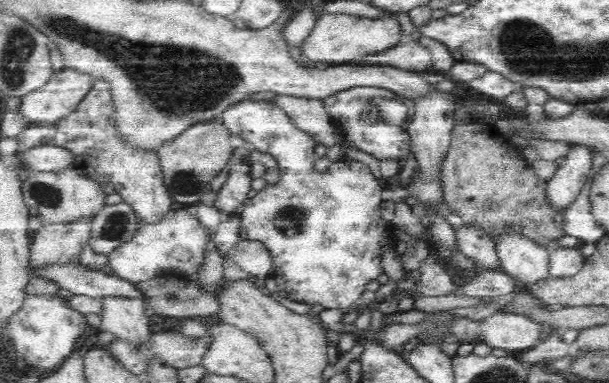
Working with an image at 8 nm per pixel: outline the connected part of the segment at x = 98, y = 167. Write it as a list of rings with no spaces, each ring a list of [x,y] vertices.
[[[101,74],[92,79],[91,89],[67,117],[53,125],[27,125],[16,137],[18,151],[39,145],[63,147],[73,154],[73,164],[88,179],[98,185],[111,183],[125,203],[131,207],[139,225],[157,225],[171,210],[172,200],[162,181],[158,155],[153,149],[139,149],[129,145],[117,127],[117,107],[113,101],[111,84]]]

